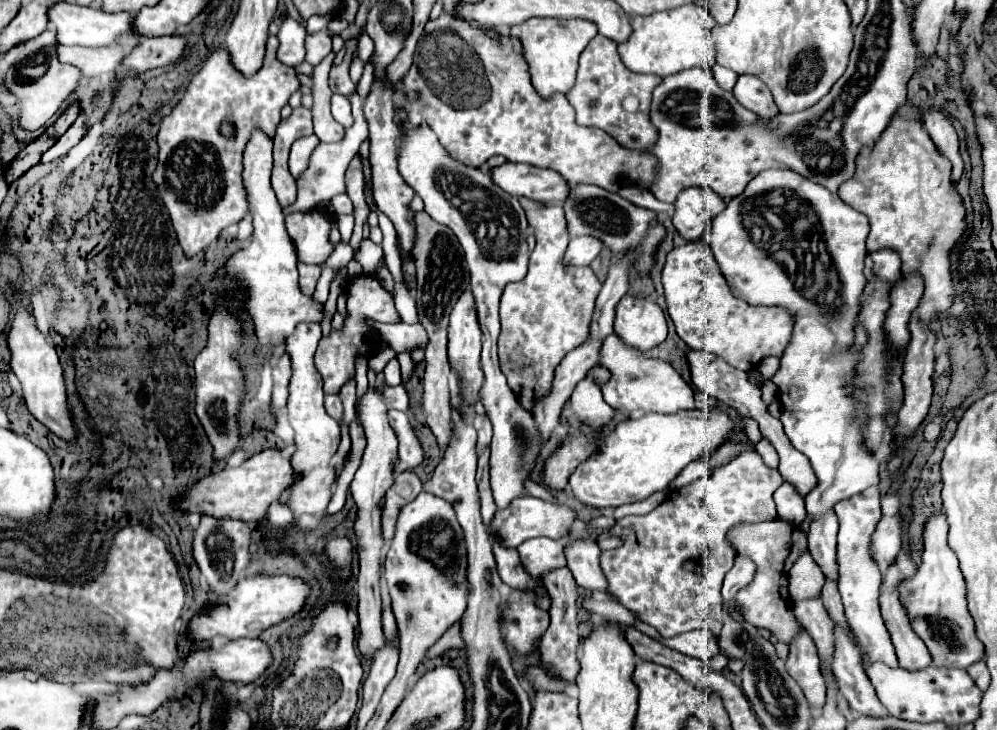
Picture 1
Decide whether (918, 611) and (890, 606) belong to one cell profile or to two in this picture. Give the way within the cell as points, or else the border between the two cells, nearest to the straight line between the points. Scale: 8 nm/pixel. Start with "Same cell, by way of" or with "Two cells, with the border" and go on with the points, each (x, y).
Two cells, with the border (906, 579), (899, 584), (900, 601), (904, 604), (904, 609), (907, 609), (913, 630), (927, 645), (932, 656), (932, 665)

